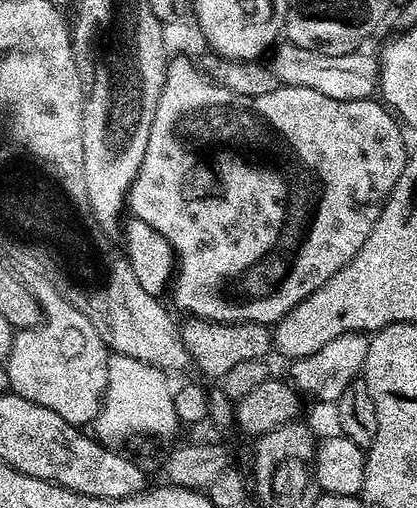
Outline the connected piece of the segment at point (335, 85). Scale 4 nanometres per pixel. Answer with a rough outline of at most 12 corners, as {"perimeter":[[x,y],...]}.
{"perimeter":[[279,43],[269,68],[284,85],[338,101],[379,88],[374,52],[321,55]]}

